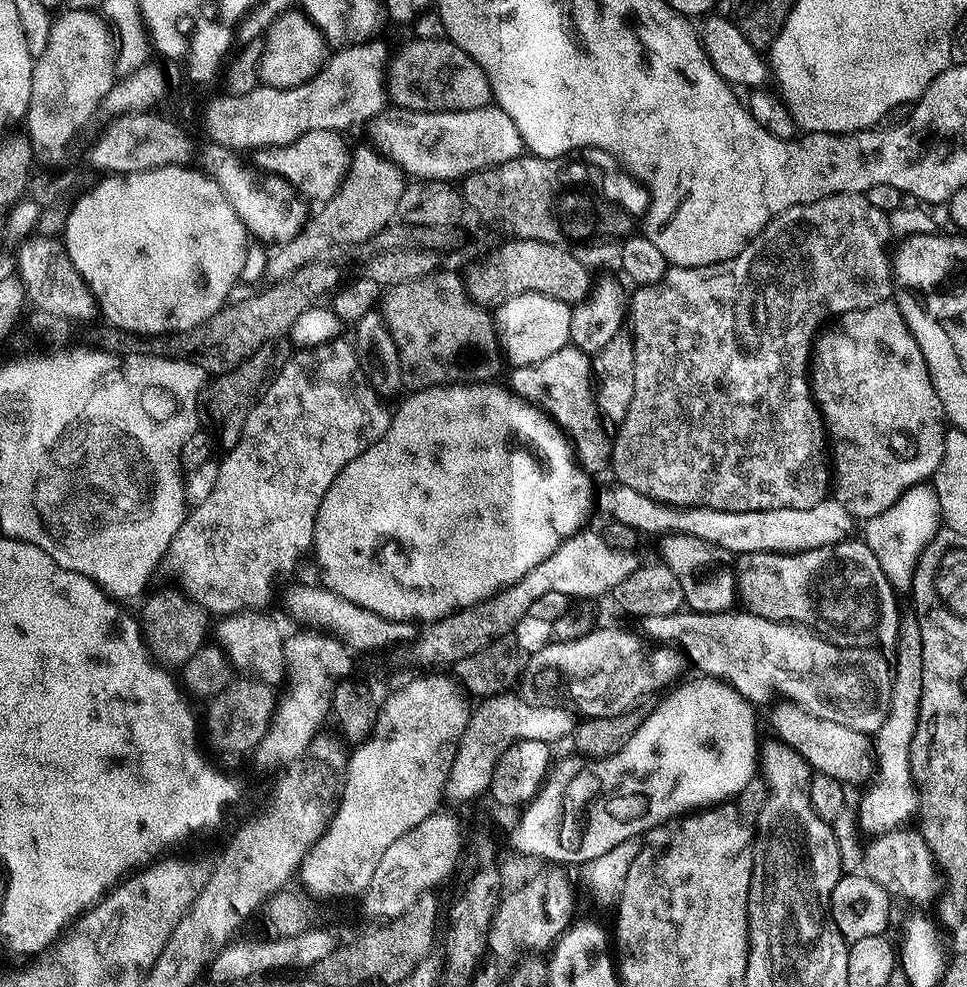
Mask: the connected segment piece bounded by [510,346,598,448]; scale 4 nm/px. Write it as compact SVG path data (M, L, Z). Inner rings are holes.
M569 346L550 354L550 358L542 358L542 362L512 368L510 372L511 391L525 402L535 401L535 396L540 392L539 403L555 417L569 437L577 436L584 448L595 446L596 440L592 435L596 432L598 421L598 405L594 399L594 364L590 356L588 360L588 354L585 349Z

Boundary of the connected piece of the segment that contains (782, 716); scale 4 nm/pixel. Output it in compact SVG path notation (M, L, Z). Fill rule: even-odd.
M781 699L779 703L772 708L772 724L777 734L788 743L785 745L796 751L813 773L829 776L848 786L857 780L862 786L869 783L867 744L862 736L856 735L850 726L838 726L838 722L830 722L802 710L791 700Z

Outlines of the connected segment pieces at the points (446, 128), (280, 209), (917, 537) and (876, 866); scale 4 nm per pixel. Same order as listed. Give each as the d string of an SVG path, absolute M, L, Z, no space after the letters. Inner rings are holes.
M495 106L461 112L388 110L372 118L367 128L372 135L371 143L380 155L395 163L409 177L421 180L456 182L483 168L516 160L526 152L518 126Z
M209 143L207 147L208 149L201 154L199 163L203 171L207 172L222 190L222 194L230 202L240 221L244 223L249 237L256 239L257 236L258 239L272 244L271 246L281 246L304 230L304 224L310 219L310 211L308 212L307 208L309 205L301 199L287 180L281 180L279 176L272 174L263 184L259 176L261 173L255 167L252 169L244 165L243 155L226 149L221 144Z
M923 484L908 488L894 506L865 523L863 541L882 566L893 591L906 592L911 589L917 562L925 546L938 534L941 522L940 503L935 489Z
M888 830L875 840L877 841L872 850L864 858L863 876L878 882L878 886L886 889L889 896L893 898L905 896L916 904L928 904L941 895L939 894L941 873L934 863L933 854L926 846L923 836L919 834L907 836L904 832Z

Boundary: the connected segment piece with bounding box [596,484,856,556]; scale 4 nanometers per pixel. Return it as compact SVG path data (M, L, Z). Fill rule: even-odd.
M621 484L597 493L596 506L608 514L613 521L622 522L637 532L660 536L665 534L697 537L717 549L734 552L737 556L756 552L798 553L812 549L829 548L845 543L856 524L844 506L833 499L825 498L806 510L766 510L728 512L710 508L677 508L673 505L657 504L638 491Z

